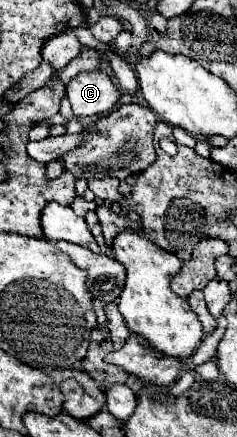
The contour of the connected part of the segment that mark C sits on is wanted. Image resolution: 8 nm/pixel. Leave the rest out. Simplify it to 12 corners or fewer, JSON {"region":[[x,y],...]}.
{"region":[[82,71],[66,85],[76,117],[100,117],[118,103],[108,73]]}

